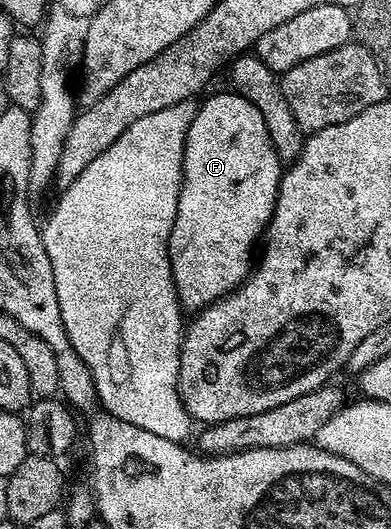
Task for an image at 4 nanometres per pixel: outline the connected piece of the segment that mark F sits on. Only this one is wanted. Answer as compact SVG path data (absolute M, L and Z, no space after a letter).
M225 90L197 107L184 142L182 170L184 177L180 182L178 208L168 239L168 257L181 309L199 310L221 300L247 280L258 241L272 220L282 165L270 142L270 134L266 134L262 114L258 114L257 108L237 92Z

